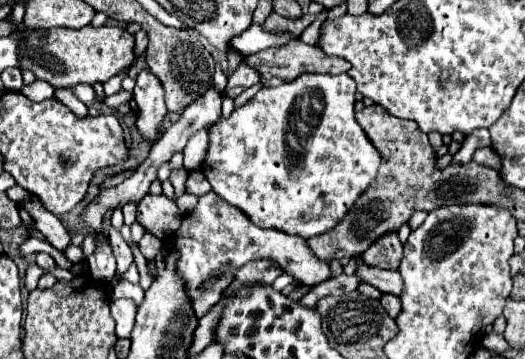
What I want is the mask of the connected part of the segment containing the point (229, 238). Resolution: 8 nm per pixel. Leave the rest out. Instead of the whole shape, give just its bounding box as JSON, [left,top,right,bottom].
[171,192,331,318]

